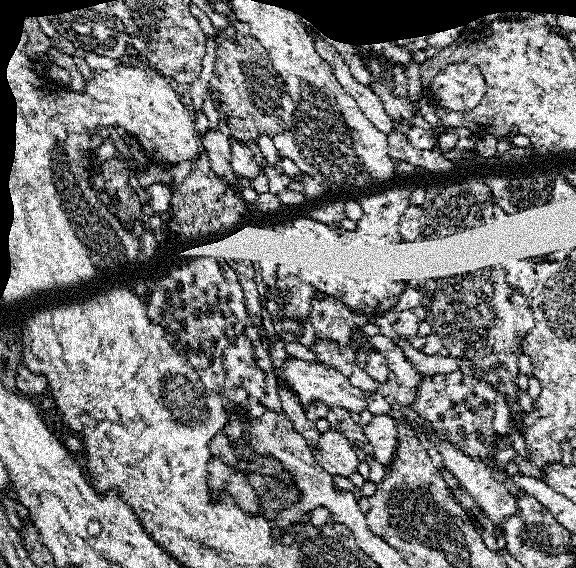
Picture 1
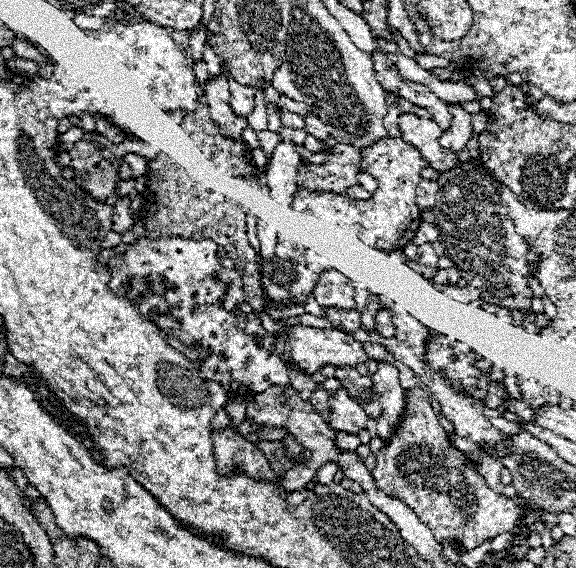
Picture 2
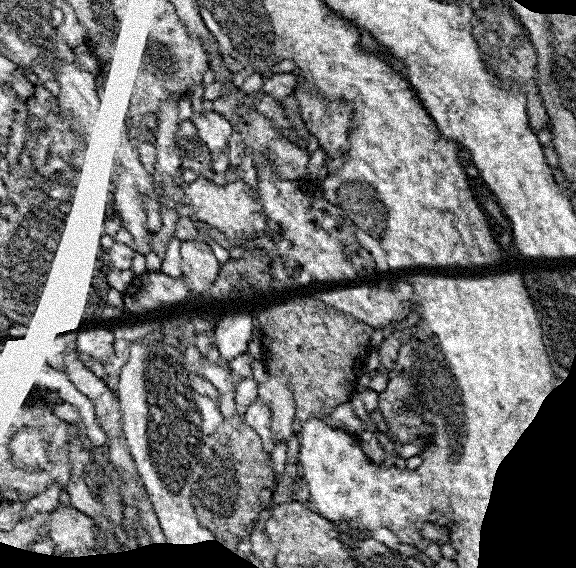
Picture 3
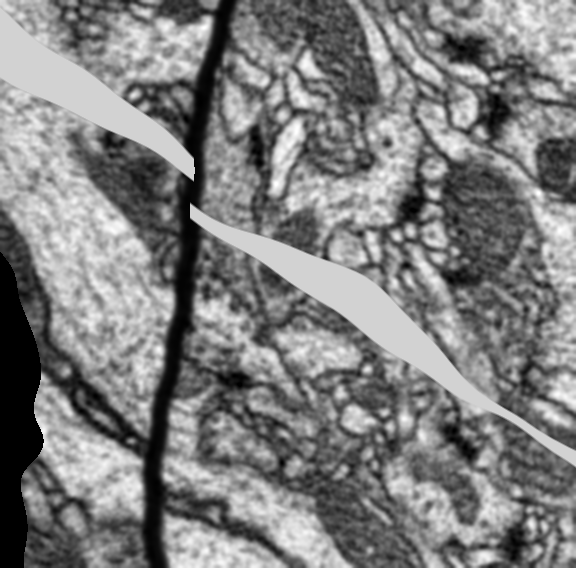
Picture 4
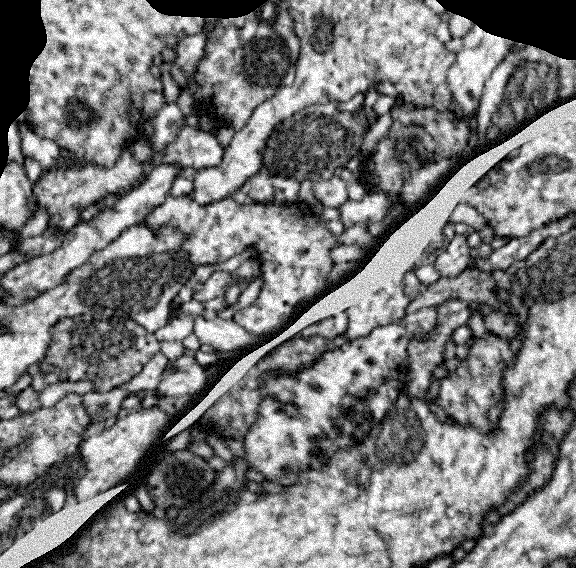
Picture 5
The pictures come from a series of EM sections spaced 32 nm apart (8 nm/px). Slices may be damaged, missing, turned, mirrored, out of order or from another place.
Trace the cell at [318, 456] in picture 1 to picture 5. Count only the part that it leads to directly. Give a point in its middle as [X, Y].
[451, 262]

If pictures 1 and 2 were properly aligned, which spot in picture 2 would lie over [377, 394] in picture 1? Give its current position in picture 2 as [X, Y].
[383, 346]

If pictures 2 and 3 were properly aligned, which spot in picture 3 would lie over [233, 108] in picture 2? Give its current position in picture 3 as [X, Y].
[270, 410]

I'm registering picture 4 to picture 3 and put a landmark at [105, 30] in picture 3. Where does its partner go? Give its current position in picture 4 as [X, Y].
[455, 472]

